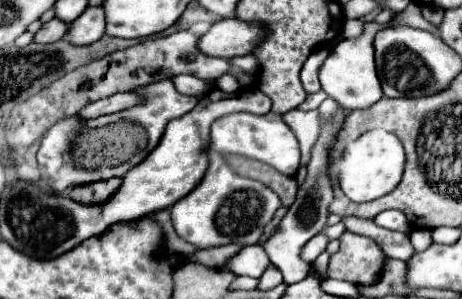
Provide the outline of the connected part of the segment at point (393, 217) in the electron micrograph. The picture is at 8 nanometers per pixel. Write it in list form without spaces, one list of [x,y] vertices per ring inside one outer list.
[[[383,211],[383,213],[379,213],[375,217],[375,223],[377,225],[383,225],[383,227],[391,225],[389,227],[391,231],[401,231],[401,233],[411,231],[411,225],[407,223],[407,217],[401,211]]]

